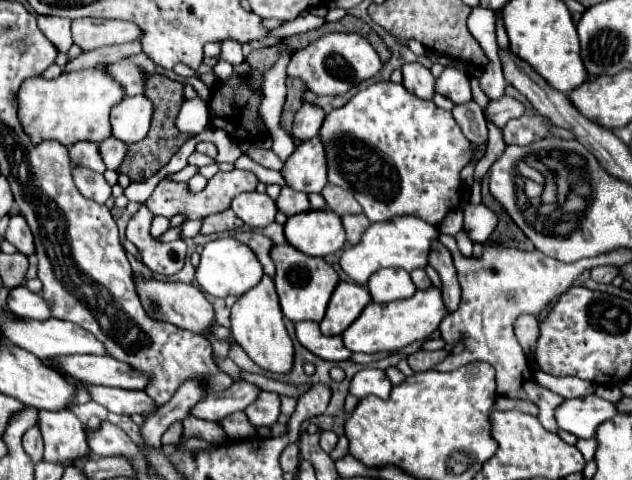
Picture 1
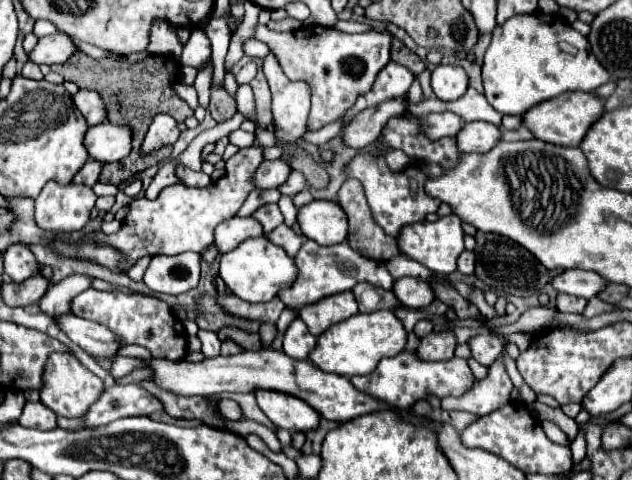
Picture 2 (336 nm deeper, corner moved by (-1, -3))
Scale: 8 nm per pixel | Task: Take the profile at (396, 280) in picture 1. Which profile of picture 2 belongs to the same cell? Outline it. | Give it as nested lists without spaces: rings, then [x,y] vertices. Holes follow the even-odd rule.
[[[405,276],[405,278],[395,280],[393,294],[397,296],[397,300],[403,306],[409,306],[409,308],[415,308],[415,310],[425,308],[425,306],[417,306],[417,304],[431,304],[433,298],[435,298],[431,286],[425,280],[419,280],[419,278],[413,278],[413,276]]]

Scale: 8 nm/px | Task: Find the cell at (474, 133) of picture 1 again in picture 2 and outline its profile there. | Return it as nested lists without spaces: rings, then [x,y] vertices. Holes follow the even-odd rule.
[[[443,216],[437,222],[424,220],[415,222],[415,224],[407,224],[401,228],[401,232],[397,236],[397,246],[399,246],[399,252],[403,256],[423,264],[431,272],[451,274],[453,270],[457,270],[457,258],[465,250],[461,220],[457,216]]]

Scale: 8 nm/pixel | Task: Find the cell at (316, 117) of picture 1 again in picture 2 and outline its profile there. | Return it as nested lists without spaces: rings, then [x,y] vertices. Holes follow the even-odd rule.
[[[283,158],[277,160],[265,160],[259,166],[259,172],[255,172],[255,184],[257,188],[279,188],[291,174],[291,166],[283,162]]]

